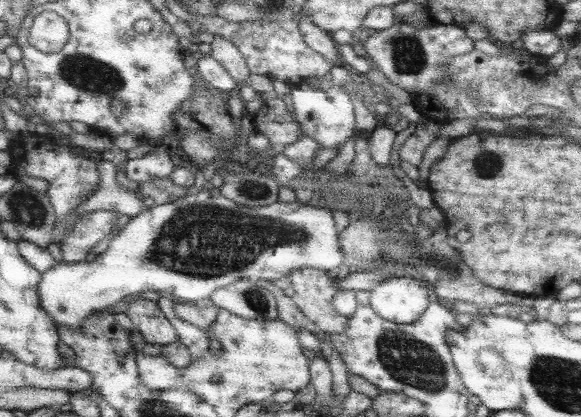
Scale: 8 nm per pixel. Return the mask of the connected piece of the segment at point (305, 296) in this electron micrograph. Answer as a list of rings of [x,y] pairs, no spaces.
[[[303,268],[291,274],[295,296],[299,310],[317,326],[317,330],[323,330],[325,334],[337,334],[345,332],[349,326],[349,318],[341,316],[333,302],[337,288],[329,280],[327,272],[317,272],[311,268]]]

